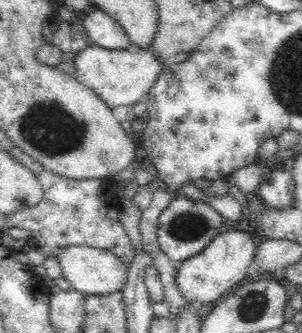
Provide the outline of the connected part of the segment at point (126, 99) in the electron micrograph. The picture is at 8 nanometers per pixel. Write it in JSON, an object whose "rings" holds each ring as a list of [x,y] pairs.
{"rings":[[[89,45],[72,61],[75,65],[74,78],[92,90],[110,109],[117,106],[132,107],[141,99],[147,98],[164,67],[153,50],[141,50],[138,47],[104,50],[99,46]]]}

